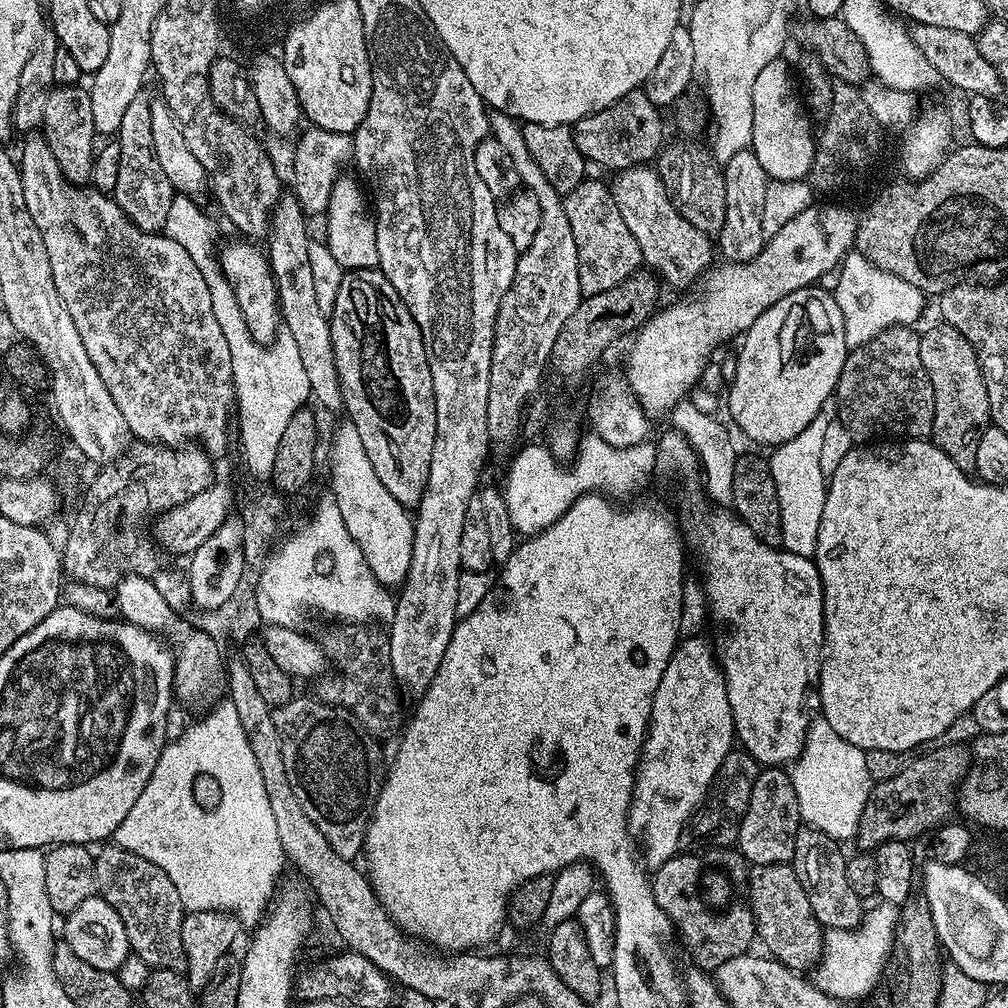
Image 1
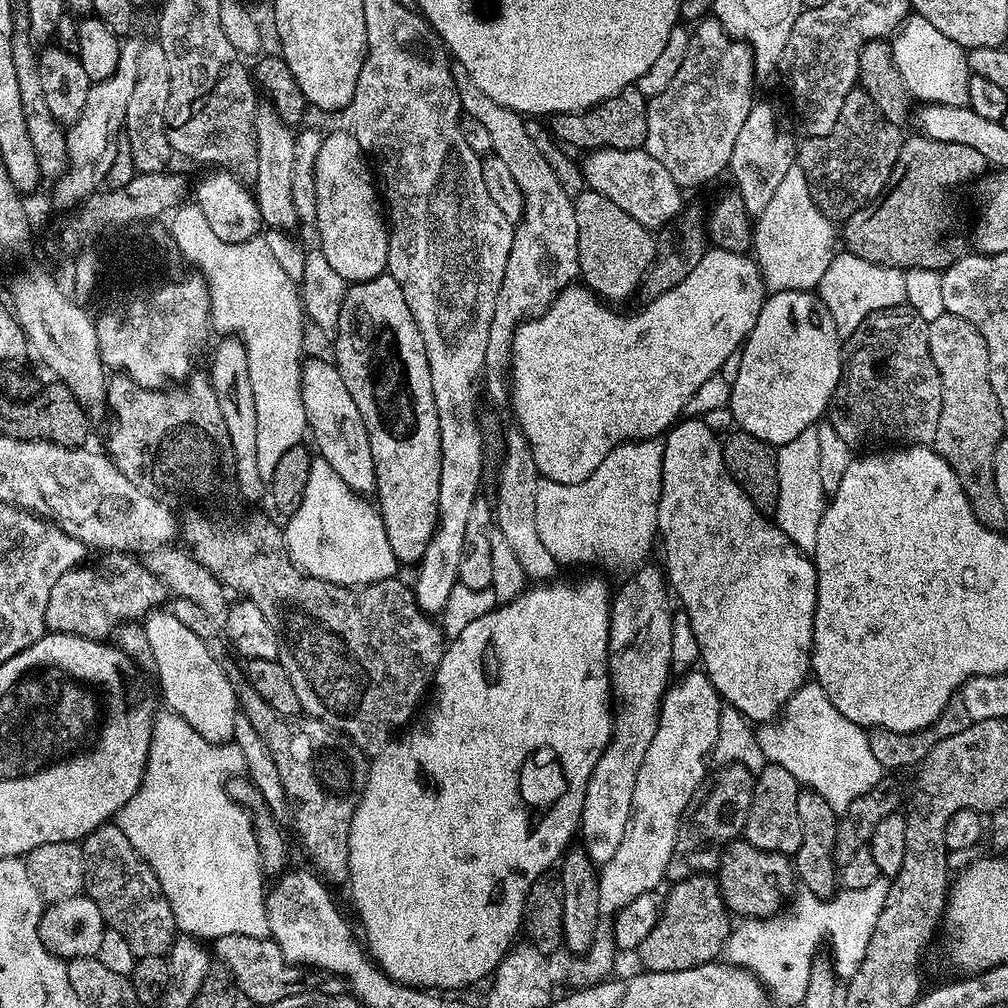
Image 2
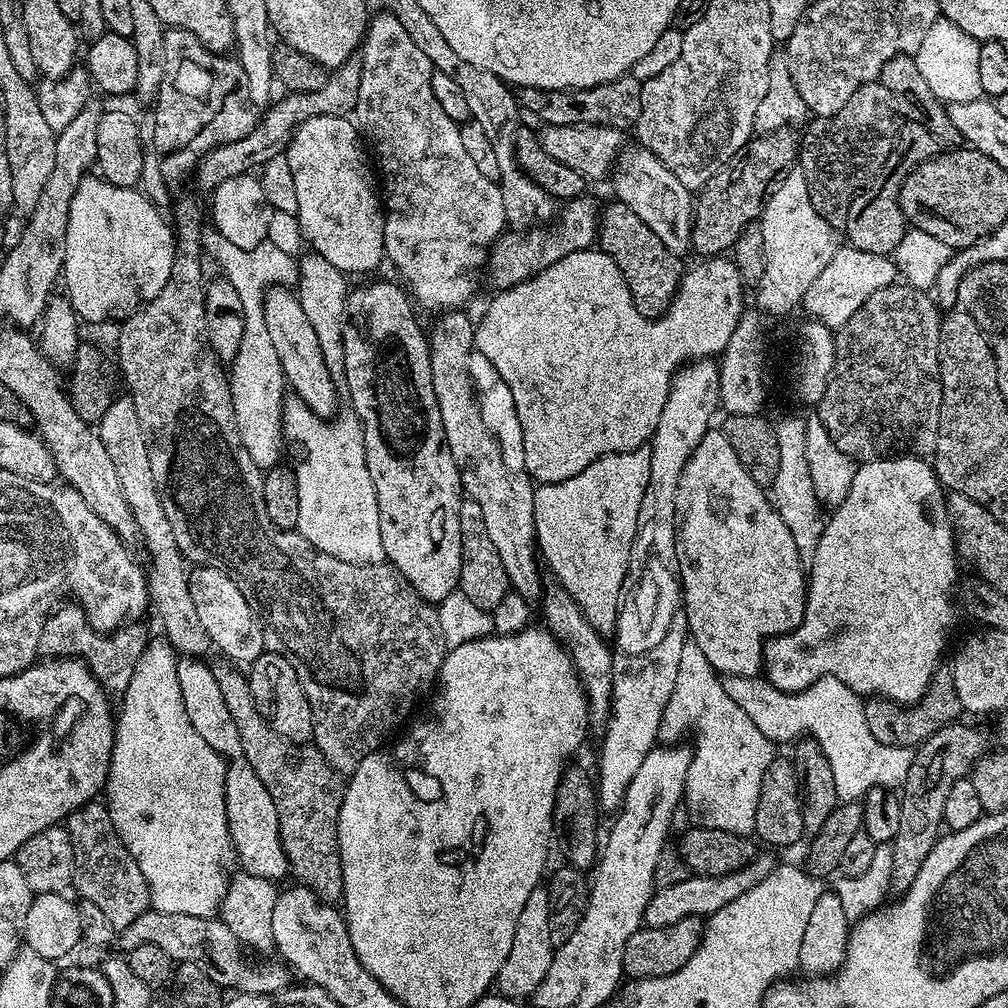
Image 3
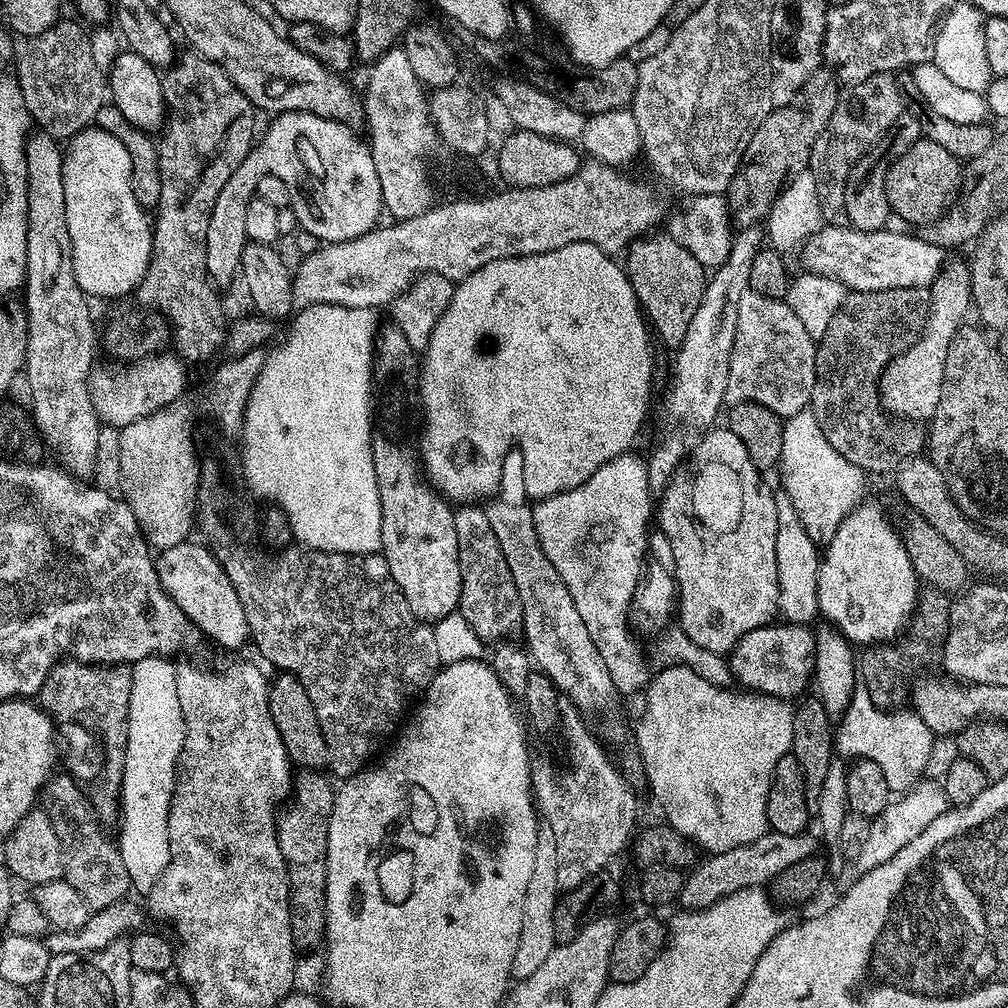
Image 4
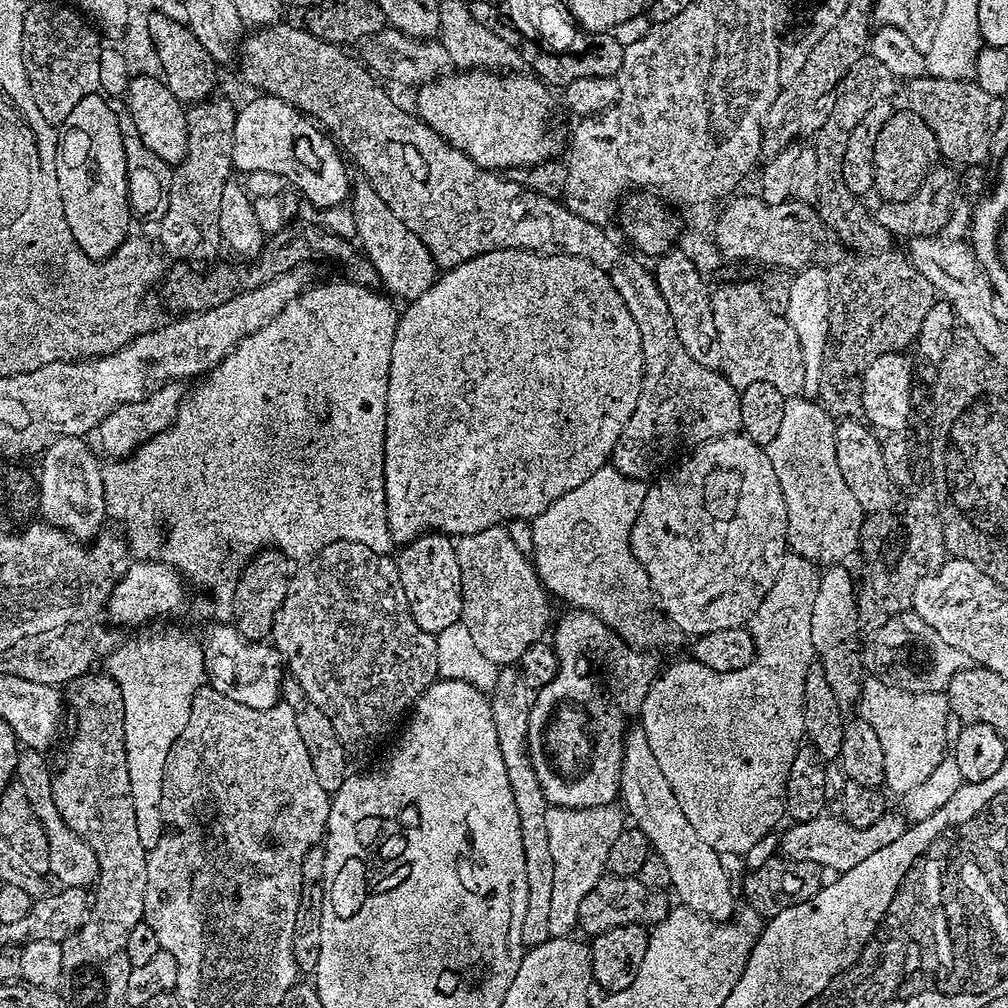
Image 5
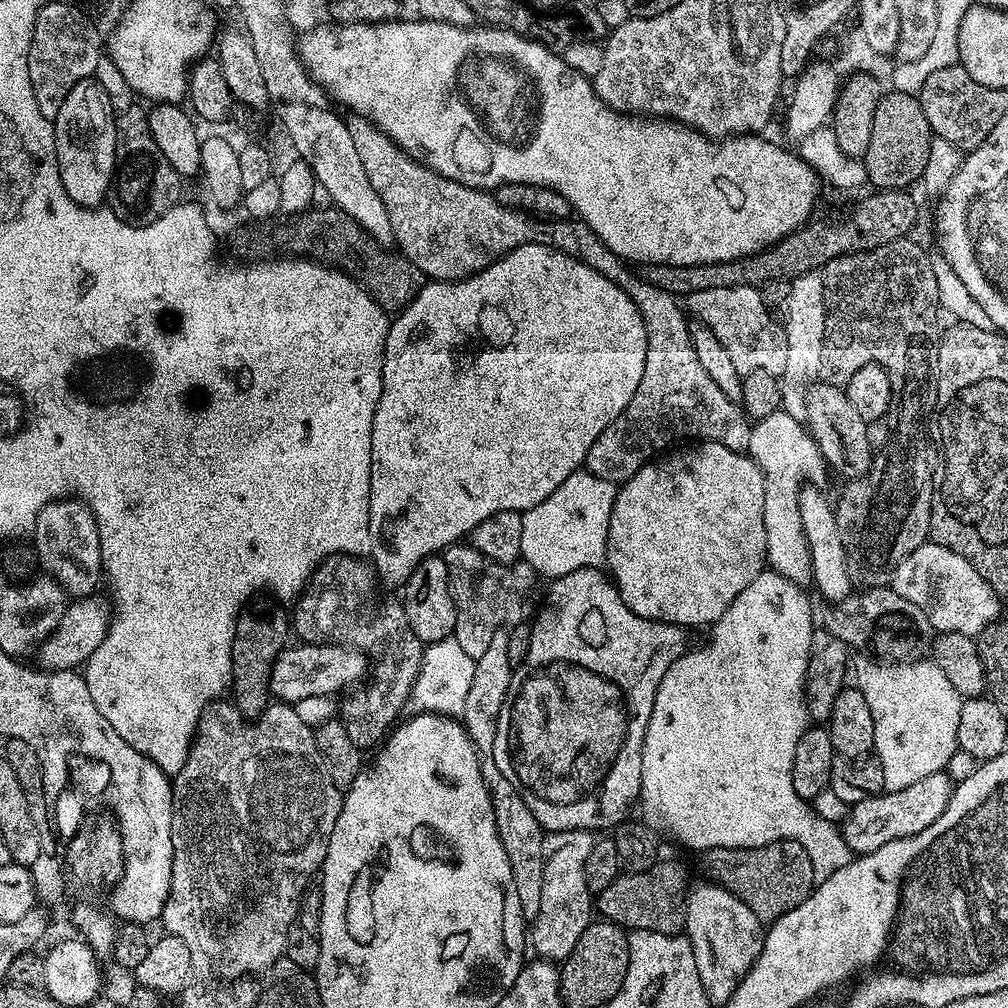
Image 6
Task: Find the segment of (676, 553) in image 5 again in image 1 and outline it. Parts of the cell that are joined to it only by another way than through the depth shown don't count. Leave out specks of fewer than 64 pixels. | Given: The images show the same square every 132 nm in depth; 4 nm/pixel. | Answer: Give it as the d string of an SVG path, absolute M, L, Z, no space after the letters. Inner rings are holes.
M668 430L668 432L664 432L660 436L660 440L657 439L655 441L656 446L656 472L662 474L665 472L668 476L677 476L678 479L684 483L684 497L680 500L680 508L684 511L684 524L682 520L682 528L683 531L686 533L686 544L687 547L690 549L691 555L692 552L696 555L696 560L700 563L700 569L698 569L698 575L701 580L703 580L704 588L705 588L705 598L708 600L708 610L709 613L714 617L717 616L718 619L721 620L722 623L728 624L728 637L724 640L724 649L721 647L718 652L718 659L720 662L721 668L724 669L724 681L726 682L726 694L730 698L730 714L732 715L732 721L734 722L734 726L736 727L736 735L735 739L738 741L739 747L743 749L743 751L748 752L754 757L756 763L761 766L788 766L791 765L795 760L800 757L800 751L804 748L804 739L806 738L806 734L808 733L808 728L811 726L814 717L817 715L819 706L820 706L820 665L822 663L822 657L825 653L824 651L824 587L822 586L822 582L820 581L820 575L818 574L818 570L816 569L816 562L815 559L809 558L807 556L799 556L798 554L794 554L793 552L786 552L784 551L783 547L779 548L771 548L770 546L766 546L764 543L760 541L759 538L754 534L754 530L750 530L750 526L746 526L746 522L742 522L739 516L736 515L735 511L729 510L727 507L724 506L710 506L710 501L705 493L702 491L702 477L701 477L701 468L700 468L700 460L696 456L695 450L691 448L690 442L687 441L686 437L683 436L682 433L675 431L675 430Z

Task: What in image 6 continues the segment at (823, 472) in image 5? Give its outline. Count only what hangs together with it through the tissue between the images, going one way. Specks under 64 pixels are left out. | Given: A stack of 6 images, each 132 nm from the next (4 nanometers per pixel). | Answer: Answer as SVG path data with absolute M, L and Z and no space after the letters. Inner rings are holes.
M787 410L766 414L766 418L752 424L747 455L751 456L764 475L766 502L762 520L766 526L767 567L782 574L782 578L790 578L790 582L800 589L807 589L812 584L812 563L810 546L802 530L800 490L805 483L804 476L820 476L826 472L824 455L808 433L805 421L795 420Z

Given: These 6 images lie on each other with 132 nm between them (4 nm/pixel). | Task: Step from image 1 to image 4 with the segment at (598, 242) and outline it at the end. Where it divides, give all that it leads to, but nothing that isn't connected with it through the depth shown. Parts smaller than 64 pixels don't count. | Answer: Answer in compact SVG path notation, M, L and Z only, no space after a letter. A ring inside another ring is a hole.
M656 235L641 236L639 240L628 245L626 271L628 281L634 286L636 296L640 299L640 307L651 327L669 344L669 349L675 350L680 347L682 338L686 338L690 318L694 318L702 302L708 276L698 258L694 258L694 254L686 250L686 246L678 246L678 242L674 242L670 235Z

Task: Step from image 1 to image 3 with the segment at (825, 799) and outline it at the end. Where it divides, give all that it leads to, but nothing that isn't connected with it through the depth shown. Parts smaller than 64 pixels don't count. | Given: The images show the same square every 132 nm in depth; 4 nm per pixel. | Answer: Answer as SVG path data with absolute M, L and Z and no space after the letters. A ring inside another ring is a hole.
M724 676L723 684L726 693L730 694L732 701L738 702L747 717L758 726L762 734L777 745L788 744L801 738L811 738L818 742L818 746L826 754L826 762L830 762L830 771L834 774L834 786L837 797L841 801L860 800L871 788L895 789L903 785L906 774L910 774L910 762L914 755L911 748L899 748L894 745L883 745L878 742L866 724L864 713L865 701L846 682L836 676L823 676L814 681L806 690L801 692L783 692L767 679L757 676Z

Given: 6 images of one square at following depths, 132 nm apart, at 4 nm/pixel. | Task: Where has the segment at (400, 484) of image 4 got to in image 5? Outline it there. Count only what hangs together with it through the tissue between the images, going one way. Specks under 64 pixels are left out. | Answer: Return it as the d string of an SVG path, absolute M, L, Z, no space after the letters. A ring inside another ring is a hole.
M428 532L403 545L399 552L400 556L395 557L395 562L400 568L402 590L406 590L406 602L414 622L418 622L423 632L433 634L446 630L446 626L459 624L462 586L453 537L446 536L443 532Z

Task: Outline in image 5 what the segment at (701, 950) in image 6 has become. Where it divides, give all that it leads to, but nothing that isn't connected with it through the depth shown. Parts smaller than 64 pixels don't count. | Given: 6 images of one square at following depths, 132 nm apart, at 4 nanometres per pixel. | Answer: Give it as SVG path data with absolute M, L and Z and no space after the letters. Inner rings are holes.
M640 726L634 727L624 738L624 757L620 767L619 799L624 799L623 807L631 823L639 828L648 839L654 856L664 863L668 871L668 880L676 891L681 905L697 912L705 920L728 922L733 919L732 884L728 881L728 872L720 853L702 842L694 827L683 813L674 790L658 768L654 753L650 750L646 734Z

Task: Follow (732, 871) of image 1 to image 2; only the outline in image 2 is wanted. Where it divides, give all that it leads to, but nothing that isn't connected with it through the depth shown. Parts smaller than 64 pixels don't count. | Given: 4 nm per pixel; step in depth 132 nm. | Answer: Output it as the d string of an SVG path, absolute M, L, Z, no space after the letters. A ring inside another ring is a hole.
M705 874L677 880L674 888L680 892L663 897L658 922L654 930L642 938L638 949L643 967L650 972L690 970L694 966L713 963L723 953L728 933L734 927L733 917L724 905L715 875Z

